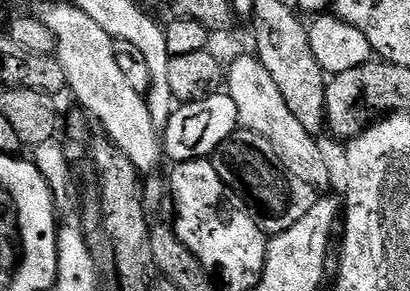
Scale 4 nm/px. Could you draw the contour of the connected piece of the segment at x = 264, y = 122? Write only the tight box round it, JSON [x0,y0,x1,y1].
[226,55,332,190]

